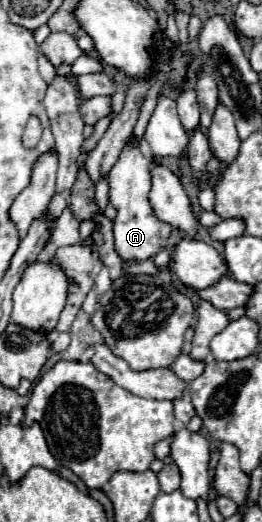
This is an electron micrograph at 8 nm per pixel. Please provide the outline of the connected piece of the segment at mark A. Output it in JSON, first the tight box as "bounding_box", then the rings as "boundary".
{"bounding_box":[107,135,173,263],"boundary":[[[131,135],[129,141],[125,143],[117,163],[107,173],[109,203],[117,209],[117,217],[113,219],[115,251],[119,253],[121,259],[137,261],[137,263],[147,261],[157,251],[169,247],[169,235],[171,235],[171,229],[173,229],[173,227],[167,227],[167,223],[159,223],[159,219],[155,219],[155,213],[149,205],[149,197],[147,197],[145,187],[133,189],[133,181],[145,181],[145,169],[141,169],[143,165],[139,161],[149,161],[149,157],[143,155],[139,145],[135,143],[135,137]]]}

